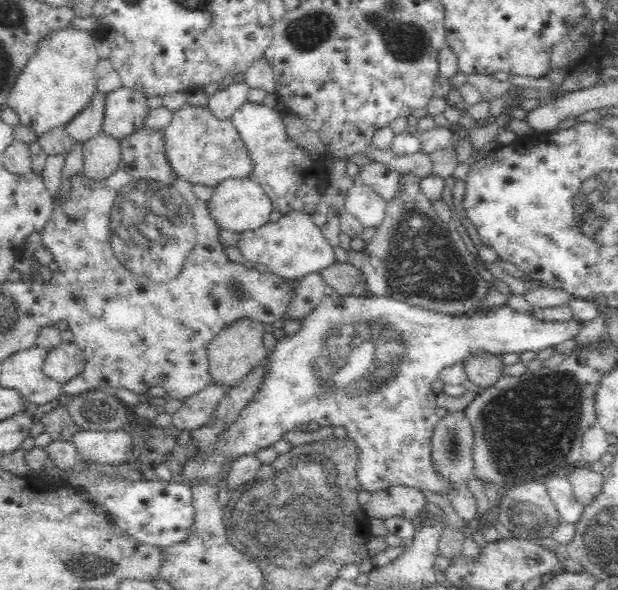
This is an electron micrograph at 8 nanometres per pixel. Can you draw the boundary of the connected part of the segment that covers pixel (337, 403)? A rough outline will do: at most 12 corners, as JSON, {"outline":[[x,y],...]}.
{"outline":[[334,293],[279,339],[186,481],[344,425],[366,491],[446,493],[425,389],[584,322]]}

